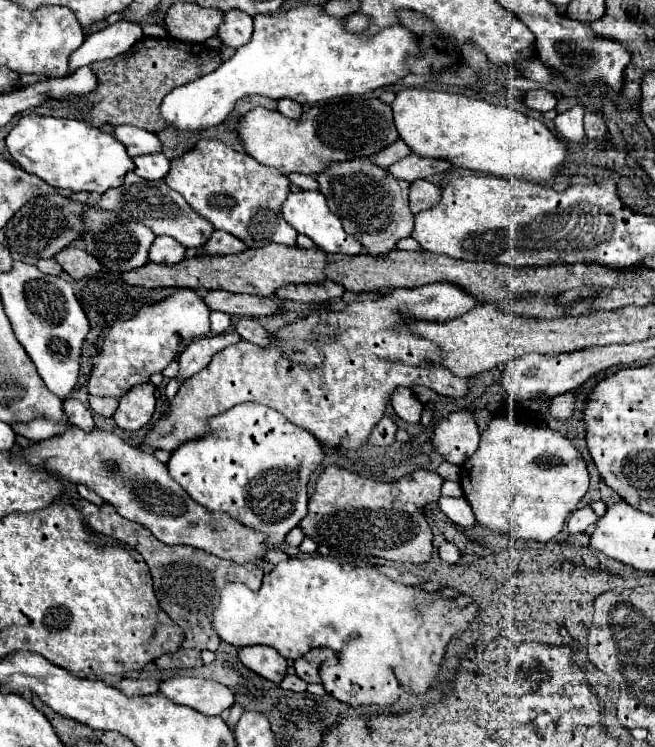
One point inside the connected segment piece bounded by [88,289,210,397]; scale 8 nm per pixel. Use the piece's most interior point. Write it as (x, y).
(134, 349)

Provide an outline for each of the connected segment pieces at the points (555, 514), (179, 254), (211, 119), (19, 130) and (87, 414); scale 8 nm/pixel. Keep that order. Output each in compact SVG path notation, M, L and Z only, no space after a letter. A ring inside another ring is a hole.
M494 417L488 423L486 431L480 435L480 447L460 465L460 469L460 485L464 489L466 501L472 505L476 523L490 529L492 533L510 535L514 539L548 543L562 531L568 515L588 491L586 463L568 437L552 431L550 427L516 423L508 417Z
M156 237L148 251L148 259L152 263L172 265L172 263L180 263L184 259L184 251L186 249L172 237Z
M316 5L296 7L278 15L256 15L250 43L236 49L234 57L216 71L176 87L164 97L160 115L180 135L174 159L194 147L188 135L222 123L236 101L246 95L288 97L300 105L342 95L362 95L402 79L408 73L404 59L416 51L416 39L402 27L388 27L370 39L362 39L356 33L344 31L340 19L324 15Z
M30 113L24 115L18 125L8 133L6 147L12 159L28 173L38 175L42 181L56 189L68 191L96 191L104 193L124 183L124 175L134 169L126 147L112 137L102 133L90 123L78 119L62 119Z
M74 397L64 399L64 413L66 413L70 425L80 427L80 429L84 429L84 431L94 429L94 423L92 423L92 411L90 411L84 403L80 403L78 399L74 399Z

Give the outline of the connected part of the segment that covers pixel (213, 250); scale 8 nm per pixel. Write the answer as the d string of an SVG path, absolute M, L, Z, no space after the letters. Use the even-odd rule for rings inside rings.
M214 231L210 241L204 243L204 247L200 247L200 251L204 255L232 255L232 253L240 253L246 249L246 243L238 241L236 237L224 233L224 231Z

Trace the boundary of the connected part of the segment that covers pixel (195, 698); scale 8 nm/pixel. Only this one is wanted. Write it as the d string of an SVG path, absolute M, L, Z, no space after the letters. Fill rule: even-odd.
M172 677L160 685L160 693L178 705L192 707L204 715L220 715L234 705L234 693L216 681L198 677Z

